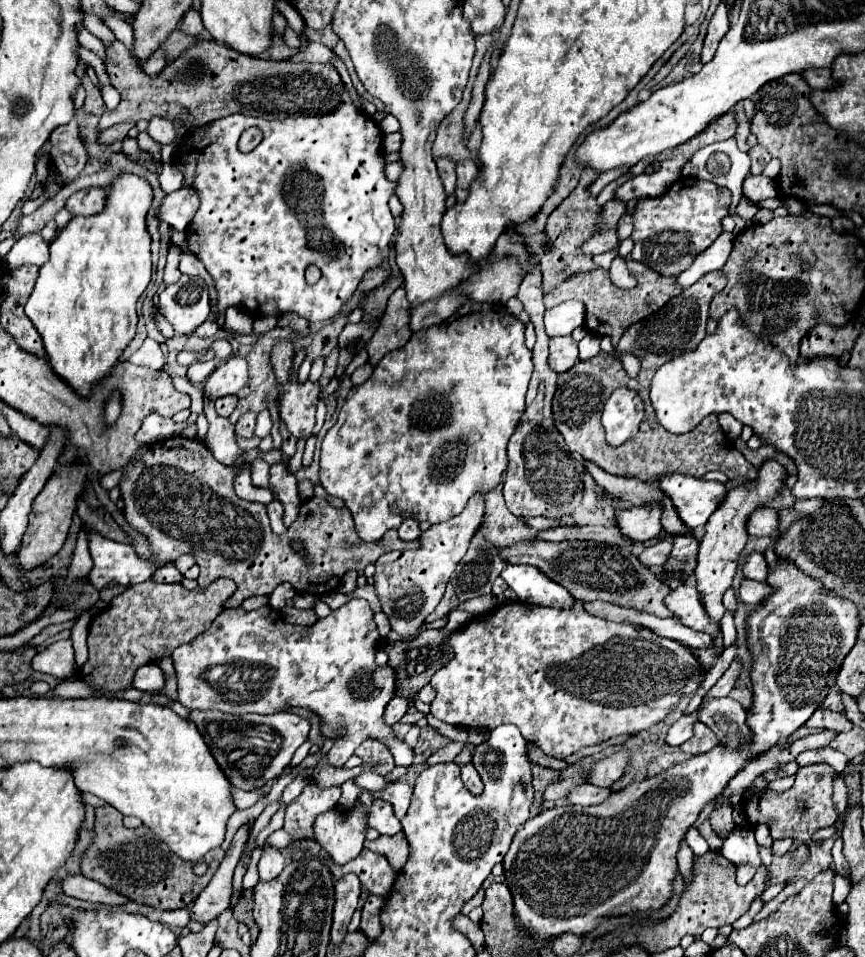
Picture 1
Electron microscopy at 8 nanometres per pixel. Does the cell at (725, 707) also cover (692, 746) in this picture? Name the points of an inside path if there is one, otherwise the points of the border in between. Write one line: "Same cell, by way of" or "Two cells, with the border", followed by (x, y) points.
Two cells, with the border (698, 720), (701, 723), (704, 723), (707, 727), (709, 727), (709, 729), (711, 729), (711, 731), (713, 731), (715, 735), (717, 735), (720, 744)

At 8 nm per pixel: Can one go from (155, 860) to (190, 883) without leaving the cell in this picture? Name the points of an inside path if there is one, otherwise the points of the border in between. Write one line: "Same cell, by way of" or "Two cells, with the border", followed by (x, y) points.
Same cell, by way of (171, 878)

